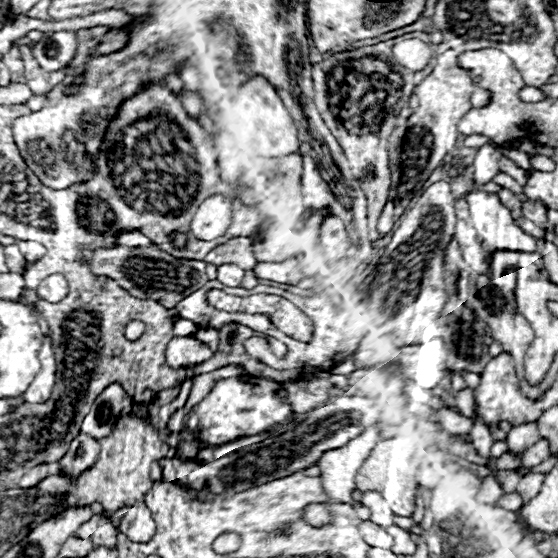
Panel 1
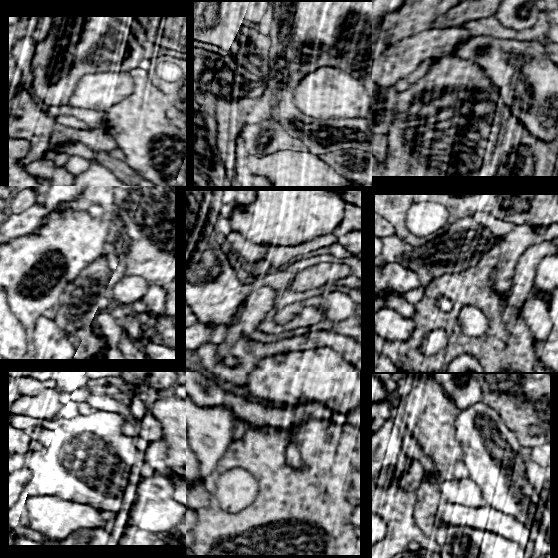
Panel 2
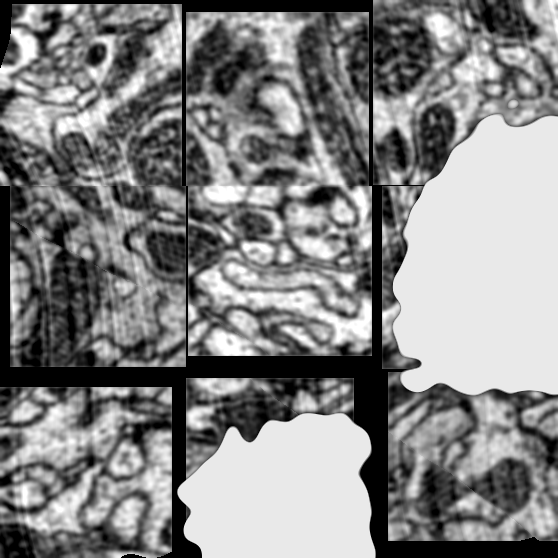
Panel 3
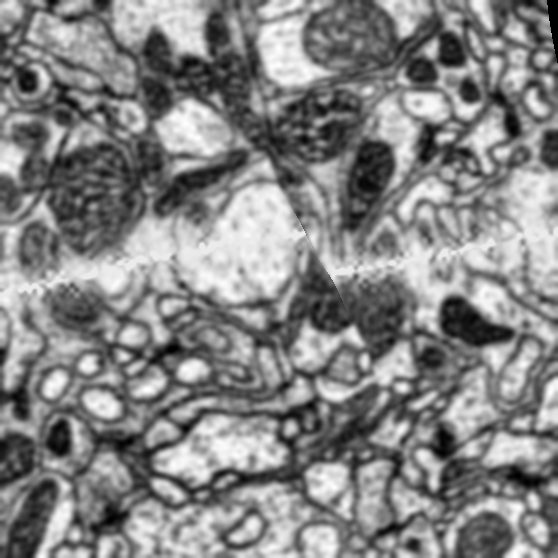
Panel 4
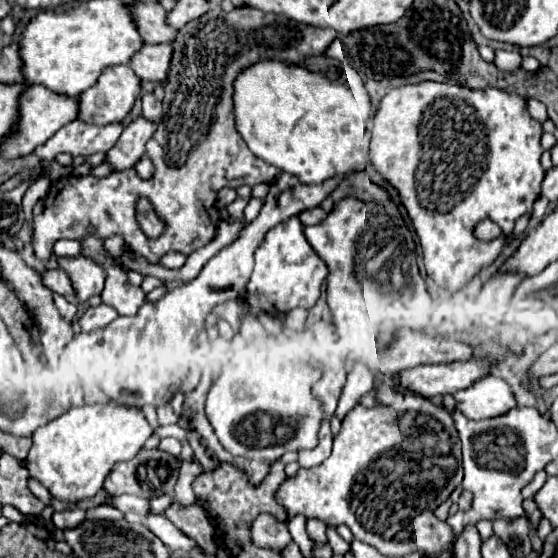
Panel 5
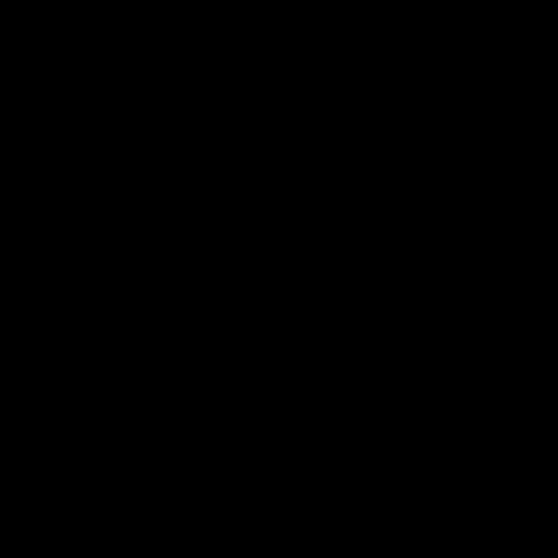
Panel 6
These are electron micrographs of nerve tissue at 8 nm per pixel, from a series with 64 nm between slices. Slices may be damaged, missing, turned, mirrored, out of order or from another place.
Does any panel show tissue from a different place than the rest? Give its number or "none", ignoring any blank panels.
5

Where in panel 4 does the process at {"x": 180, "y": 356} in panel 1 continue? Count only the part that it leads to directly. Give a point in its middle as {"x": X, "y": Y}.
{"x": 152, "y": 383}

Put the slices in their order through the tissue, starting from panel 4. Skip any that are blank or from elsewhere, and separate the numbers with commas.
4, 2, 1, 3

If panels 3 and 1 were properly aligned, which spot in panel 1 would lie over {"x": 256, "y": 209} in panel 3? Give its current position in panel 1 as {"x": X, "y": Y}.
{"x": 236, "y": 239}

